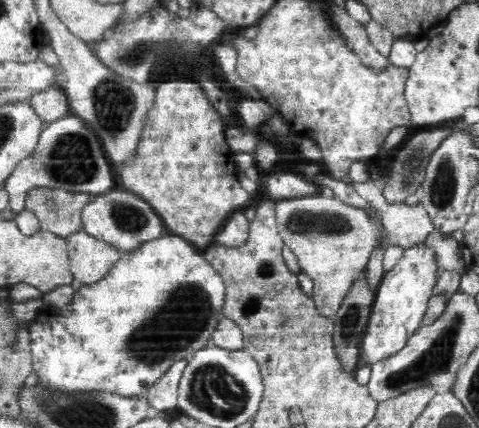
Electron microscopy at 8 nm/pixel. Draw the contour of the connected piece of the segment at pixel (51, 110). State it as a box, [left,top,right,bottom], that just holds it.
[30,86,71,123]

